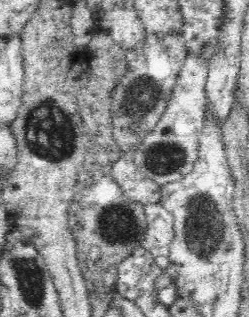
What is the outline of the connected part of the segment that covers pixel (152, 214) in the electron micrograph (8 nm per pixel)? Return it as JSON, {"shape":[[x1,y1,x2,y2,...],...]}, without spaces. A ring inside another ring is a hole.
{"shape":[[159,202,145,204,148,227,141,246,155,258,155,263,165,271,169,266,169,252,174,238,174,218]]}

